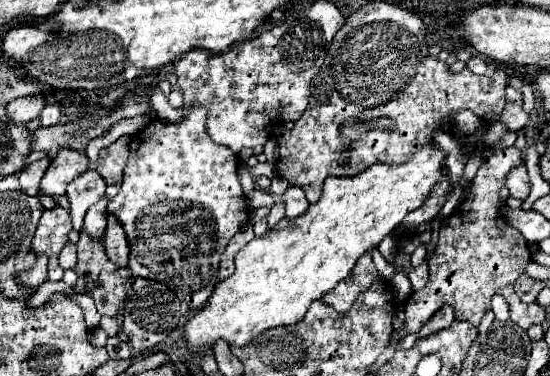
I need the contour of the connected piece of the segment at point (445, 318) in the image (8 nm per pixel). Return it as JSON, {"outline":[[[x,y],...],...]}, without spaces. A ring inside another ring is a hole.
{"outline":[[[443,306],[427,324],[423,324],[423,328],[419,330],[419,338],[425,338],[425,336],[429,336],[429,334],[433,334],[433,332],[439,332],[439,330],[443,330],[443,328],[449,328],[453,320],[455,320],[455,318],[453,318],[453,308]]]}

